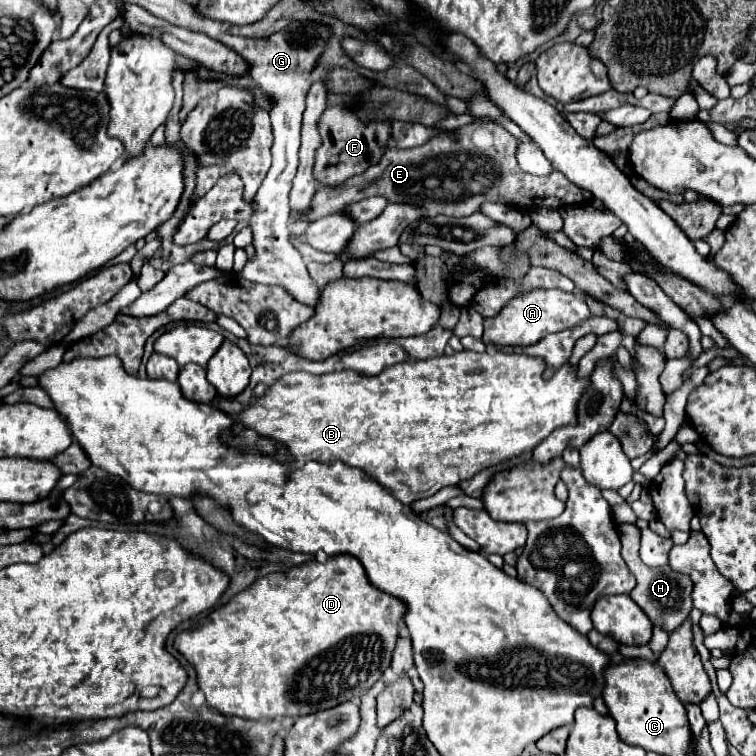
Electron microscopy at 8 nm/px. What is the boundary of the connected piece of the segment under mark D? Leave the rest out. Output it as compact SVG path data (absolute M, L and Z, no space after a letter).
M338 554L324 564L310 560L288 572L258 578L228 604L216 608L208 624L180 632L174 646L194 664L198 686L210 708L226 716L250 720L276 716L296 718L356 700L370 690L392 662L392 652L398 642L398 624L404 614L406 604L372 586L358 558Z

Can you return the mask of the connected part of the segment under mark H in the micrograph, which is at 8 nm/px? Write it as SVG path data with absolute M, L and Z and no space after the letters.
M620 524L618 526L618 532L620 532L620 538L622 538L622 558L626 560L630 572L636 576L638 584L636 588L630 592L630 598L646 612L646 616L652 620L654 626L660 626L660 628L654 628L654 636L650 640L650 648L654 650L656 656L660 656L660 652L664 650L666 642L668 642L668 632L676 630L690 614L692 610L692 598L690 598L690 592L692 592L692 582L688 576L684 574L678 574L674 572L672 568L668 566L662 566L662 568L648 568L646 564L642 564L640 556L638 556L638 546L640 546L640 534L638 534L638 528L634 524Z

